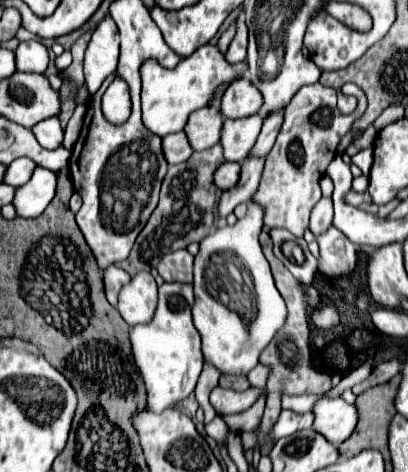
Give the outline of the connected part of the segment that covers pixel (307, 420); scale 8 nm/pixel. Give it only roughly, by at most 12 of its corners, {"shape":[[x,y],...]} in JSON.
{"shape":[[283,410],[273,440],[313,426],[313,412]]}

